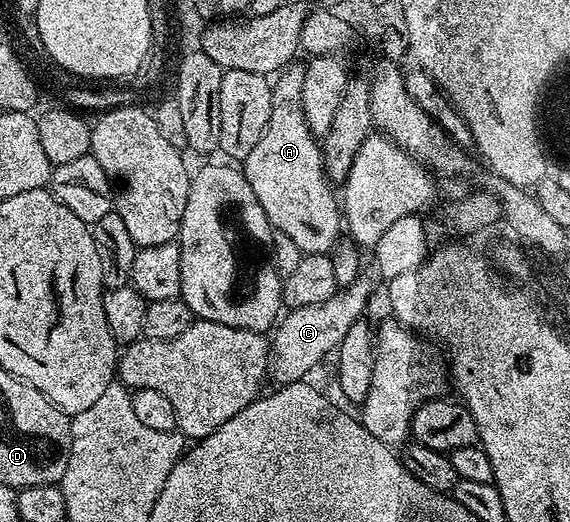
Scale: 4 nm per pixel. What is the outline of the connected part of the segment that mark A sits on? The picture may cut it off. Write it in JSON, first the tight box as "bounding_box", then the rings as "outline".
{"bounding_box":[243,65,343,255],"outline":[[[289,65],[276,76],[271,97],[271,118],[263,137],[259,137],[255,149],[243,161],[243,170],[251,193],[259,197],[263,213],[267,213],[269,225],[274,232],[282,231],[299,245],[302,255],[329,255],[337,240],[343,235],[343,211],[339,199],[333,196],[334,188],[325,177],[325,166],[321,160],[321,144],[318,136],[311,133],[303,109],[303,70],[300,66]]]}

